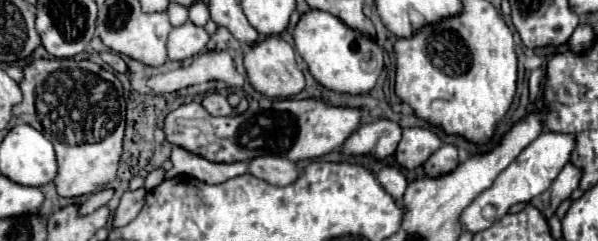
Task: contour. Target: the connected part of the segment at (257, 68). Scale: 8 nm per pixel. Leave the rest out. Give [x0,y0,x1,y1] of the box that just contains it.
[243,36,305,98]

